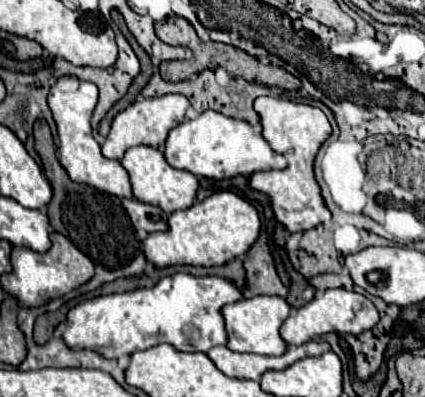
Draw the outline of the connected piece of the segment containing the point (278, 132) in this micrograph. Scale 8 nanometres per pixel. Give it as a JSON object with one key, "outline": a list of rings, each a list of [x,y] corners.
{"outline":[[[258,96],[254,100],[254,110],[262,122],[262,136],[270,142],[276,152],[282,152],[288,158],[286,170],[270,170],[270,172],[256,172],[250,178],[250,186],[270,196],[276,220],[286,226],[290,232],[310,230],[324,220],[330,220],[332,214],[324,204],[320,186],[314,178],[314,158],[324,144],[324,140],[332,134],[332,126],[326,114],[310,104],[296,104],[286,98],[274,96]]]}

